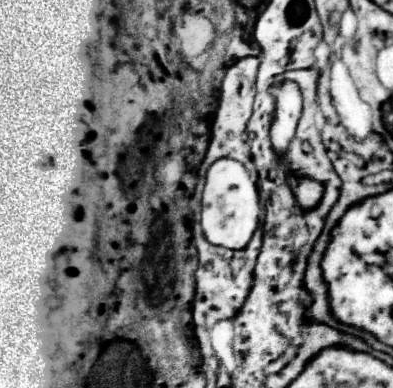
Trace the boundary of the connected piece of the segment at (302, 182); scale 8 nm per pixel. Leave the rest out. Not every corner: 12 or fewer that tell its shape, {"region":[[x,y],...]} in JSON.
{"region":[[293,176],[289,184],[301,208],[311,210],[323,188],[307,176]]}

